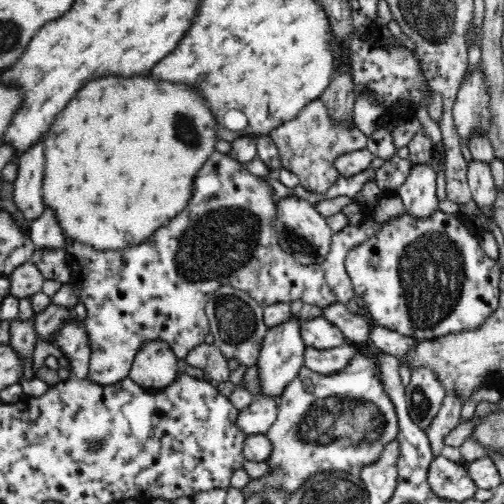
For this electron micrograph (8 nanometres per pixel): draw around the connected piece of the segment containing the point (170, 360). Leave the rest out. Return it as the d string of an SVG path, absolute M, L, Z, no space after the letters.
M164 341L146 343L132 364L129 378L148 391L161 391L171 387L178 378L179 359Z

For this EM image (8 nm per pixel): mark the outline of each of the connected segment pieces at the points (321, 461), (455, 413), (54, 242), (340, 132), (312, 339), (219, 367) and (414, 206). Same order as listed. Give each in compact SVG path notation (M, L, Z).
M360 350L353 357L354 360L346 370L332 376L317 374L304 366L298 378L284 389L278 398L276 420L265 432L272 443L272 452L264 460L264 463L268 463L268 472L260 478L249 478L248 484L240 489L246 499L268 489L280 489L290 498L309 478L328 471L359 475L358 472L365 466L378 462L387 444L396 440L398 417L390 397L384 393L384 387L380 383L379 363Z
M445 395L438 414L434 417L433 423L425 430L430 448L434 457L442 456L444 450L444 438L461 423L460 411L462 401L458 395Z
M46 207L44 212L30 223L30 226L30 240L36 249L49 252L65 250L66 237L62 233L52 209Z
M320 98L309 102L296 118L275 128L269 136L276 143L281 168L294 172L304 190L316 195L324 194L338 180L338 171L332 167L336 158L355 150L366 149L368 137L358 130L354 122L348 127L332 125L332 117Z
M322 316L303 322L300 325L300 336L306 347L318 350L339 347L346 342L342 331Z
M202 343L192 348L184 356L186 367L199 368L203 370L208 379L219 383L229 381L228 362L222 357L216 345Z
M432 160L432 164L411 167L406 182L396 189L410 217L422 220L437 212L439 201L436 197L436 178L438 176Z

